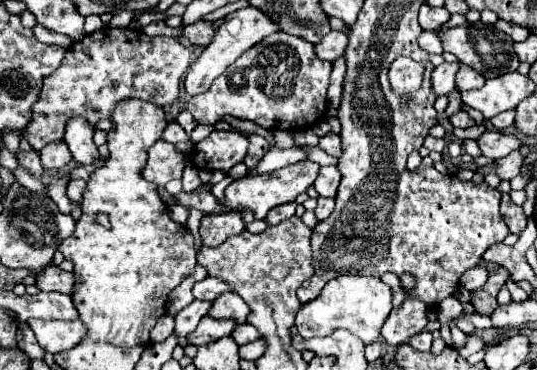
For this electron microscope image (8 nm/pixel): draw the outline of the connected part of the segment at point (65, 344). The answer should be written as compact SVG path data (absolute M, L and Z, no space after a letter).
M28 321L40 347L48 353L72 349L86 335L82 321Z

